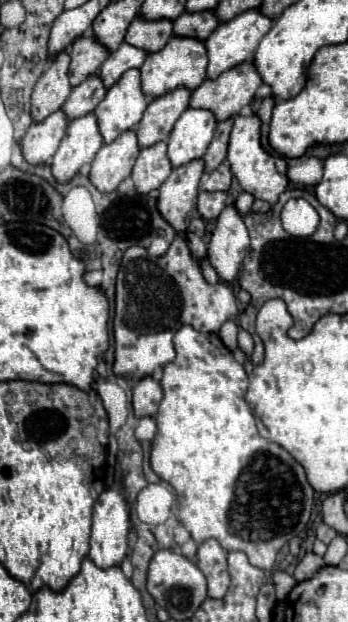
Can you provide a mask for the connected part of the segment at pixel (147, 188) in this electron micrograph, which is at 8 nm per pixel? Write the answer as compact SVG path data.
M158 142L150 148L142 148L132 168L132 180L136 192L150 194L170 176L172 166L166 156L166 142Z

